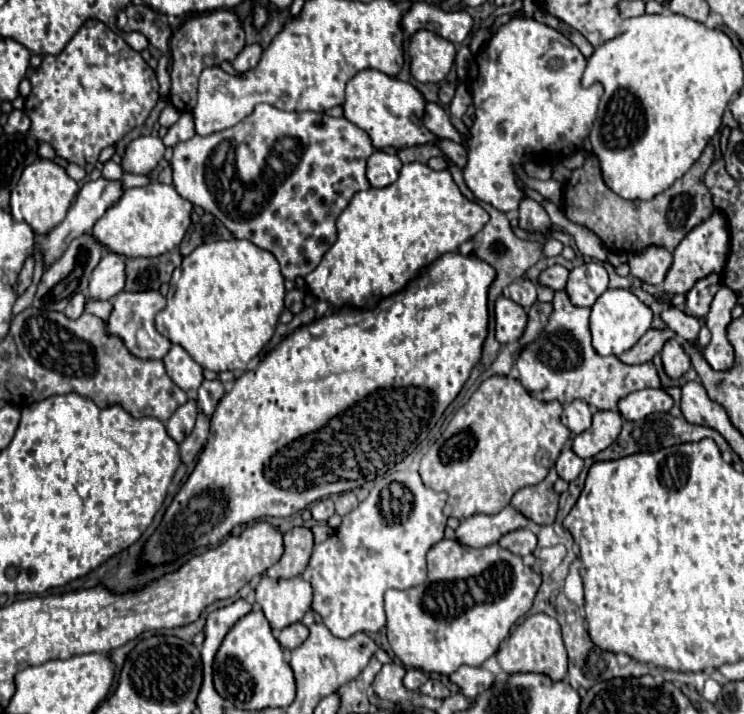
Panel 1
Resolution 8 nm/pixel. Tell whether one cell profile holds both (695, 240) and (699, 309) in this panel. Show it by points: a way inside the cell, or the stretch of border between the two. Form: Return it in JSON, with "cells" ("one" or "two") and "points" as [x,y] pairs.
{"cells":"two","points":[[685,294],[689,293],[694,288],[694,285],[697,283],[697,280],[704,279],[705,276],[711,275],[712,273],[721,274]]}

